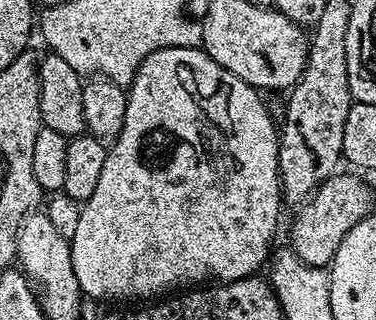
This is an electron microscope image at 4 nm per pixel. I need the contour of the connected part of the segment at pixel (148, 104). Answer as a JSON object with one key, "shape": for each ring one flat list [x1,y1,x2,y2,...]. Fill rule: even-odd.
{"shape":[[203,47,154,50,142,62,142,66,138,66,127,94,126,118,122,122,122,130,111,141,106,166,102,166,102,174,98,177,98,186,94,186,94,194,83,201,78,224,70,239,74,278,78,278,81,293,85,297,93,296,96,300,148,302,189,286,204,286,209,282,241,280,257,275,265,267,274,247,272,239,276,236,276,223,280,220,280,204,282,205,278,124,277,121,272,121,272,116,260,97,263,95,242,82,242,78,230,74,230,70,218,66,218,62,214,62,214,58,210,58]]}

